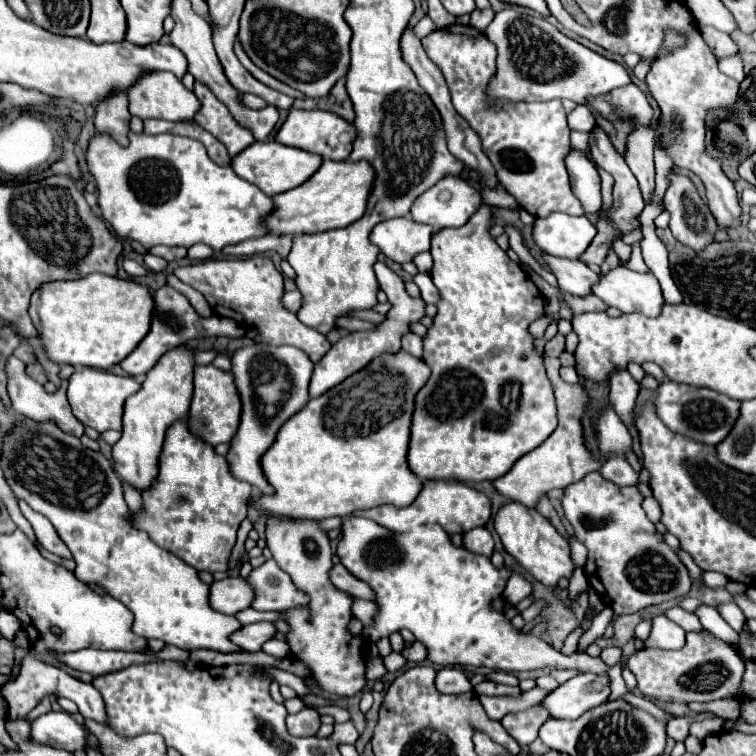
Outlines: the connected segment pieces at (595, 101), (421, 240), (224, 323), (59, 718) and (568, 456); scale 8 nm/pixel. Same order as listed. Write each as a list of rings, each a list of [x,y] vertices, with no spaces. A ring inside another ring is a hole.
[[[628,84],[624,88],[600,96],[592,96],[588,98],[588,106],[614,126],[616,132],[614,136],[610,136],[610,142],[622,156],[626,156],[626,140],[630,132],[634,132],[638,126],[652,126],[654,110],[646,100],[646,94],[636,84]]]
[[[392,218],[380,222],[372,234],[370,242],[384,252],[386,258],[404,264],[412,262],[416,254],[430,250],[432,226],[416,224],[410,218]]]
[[[162,286],[160,290],[154,292],[154,302],[156,302],[156,310],[154,310],[154,318],[152,318],[152,328],[148,332],[148,336],[138,344],[138,348],[126,356],[120,366],[124,372],[128,372],[130,376],[142,376],[148,370],[154,368],[154,364],[160,360],[162,354],[166,354],[172,348],[178,348],[194,338],[202,338],[202,336],[234,336],[234,338],[242,338],[246,334],[246,328],[240,326],[238,322],[230,320],[230,318],[222,318],[217,314],[212,318],[202,318],[196,314],[196,310],[190,306],[188,298],[184,294],[180,294],[178,290],[174,290],[172,286]]]
[[[48,712],[32,722],[32,738],[64,750],[82,750],[86,746],[88,728],[78,724],[68,712]]]
[[[556,358],[546,360],[546,370],[548,370],[548,378],[552,380],[554,392],[556,392],[556,404],[558,404],[558,428],[552,432],[552,436],[540,444],[536,450],[528,452],[526,456],[522,456],[514,468],[498,478],[494,482],[496,490],[500,494],[504,494],[508,500],[516,500],[524,506],[536,506],[538,498],[542,498],[548,490],[552,488],[564,488],[572,482],[578,482],[584,474],[594,472],[602,466],[604,458],[600,454],[592,454],[586,446],[584,446],[584,432],[582,432],[582,422],[580,416],[584,414],[586,406],[588,406],[588,390],[582,384],[566,384],[560,376],[558,376],[558,364],[550,366],[548,362],[558,362]]]

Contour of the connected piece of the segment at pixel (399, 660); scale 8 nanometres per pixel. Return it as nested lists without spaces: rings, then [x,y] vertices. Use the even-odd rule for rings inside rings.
[[[392,652],[390,656],[386,656],[386,658],[382,658],[382,660],[384,660],[384,666],[386,666],[388,672],[396,672],[396,670],[400,670],[400,668],[404,666],[404,662],[406,662],[398,652]]]

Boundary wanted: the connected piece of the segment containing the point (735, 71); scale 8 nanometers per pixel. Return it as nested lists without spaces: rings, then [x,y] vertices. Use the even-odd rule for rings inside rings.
[[[736,54],[736,56],[730,56],[730,58],[724,58],[724,60],[720,60],[720,70],[726,74],[726,76],[730,76],[730,78],[734,78],[736,82],[742,82],[744,80],[744,70],[742,70],[742,60],[740,60],[740,56]]]

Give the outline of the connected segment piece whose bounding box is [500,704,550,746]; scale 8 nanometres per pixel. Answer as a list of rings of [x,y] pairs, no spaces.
[[[534,704],[522,712],[512,712],[506,718],[502,718],[502,726],[508,730],[510,736],[514,736],[514,740],[520,746],[528,746],[536,740],[540,726],[550,718],[548,710],[542,704]]]

